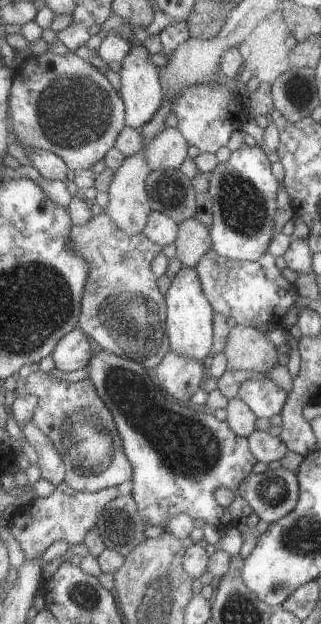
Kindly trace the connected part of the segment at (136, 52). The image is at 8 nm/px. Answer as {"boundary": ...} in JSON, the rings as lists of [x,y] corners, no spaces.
{"boundary":[[[134,43],[121,61],[118,72],[121,80],[118,92],[125,107],[125,126],[138,129],[159,108],[162,94],[157,71],[142,44]]]}

